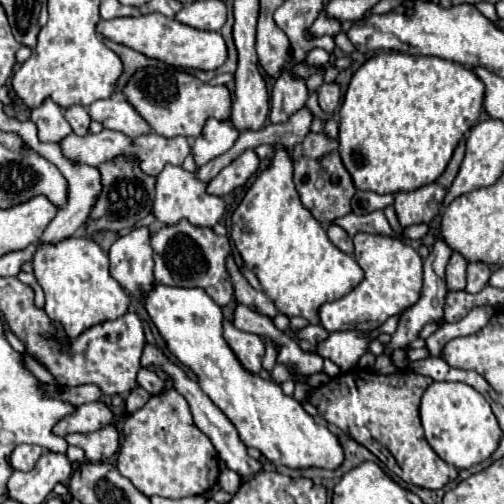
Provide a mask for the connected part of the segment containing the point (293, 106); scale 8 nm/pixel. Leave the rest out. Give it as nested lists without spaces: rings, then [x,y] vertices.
[[[292,59],[284,67],[282,76],[276,80],[272,90],[272,110],[270,110],[270,122],[280,124],[288,122],[292,114],[296,114],[300,108],[304,108],[308,100],[308,90],[304,80],[292,78],[290,72],[297,62]]]

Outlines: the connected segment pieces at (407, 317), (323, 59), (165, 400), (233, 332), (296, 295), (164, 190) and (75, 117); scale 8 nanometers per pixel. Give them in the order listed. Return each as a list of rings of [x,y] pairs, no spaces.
[[[440,238],[434,244],[430,256],[424,260],[424,288],[422,288],[422,296],[420,296],[420,300],[414,306],[410,306],[406,312],[402,312],[402,316],[398,320],[398,328],[392,334],[392,342],[388,346],[384,346],[384,354],[390,356],[396,348],[402,348],[402,346],[410,344],[412,340],[416,340],[416,336],[418,336],[418,332],[422,330],[424,324],[442,320],[442,316],[444,316],[444,300],[446,300],[446,294],[448,294],[446,282],[444,282],[444,268],[446,268],[446,264],[450,260],[450,254],[452,254],[450,246],[446,242],[442,242],[442,238]]]
[[[314,48],[308,54],[308,58],[306,58],[306,62],[310,62],[310,65],[320,66],[320,64],[326,64],[330,60],[330,54],[326,52],[326,50],[322,50],[322,48]]]
[[[168,390],[164,394],[152,396],[144,408],[136,410],[128,416],[124,428],[122,428],[122,446],[118,452],[118,470],[122,476],[126,476],[144,496],[164,496],[164,498],[186,498],[186,496],[198,496],[204,494],[208,488],[212,488],[218,482],[220,470],[218,470],[218,452],[210,444],[210,438],[202,434],[196,424],[192,422],[190,408],[186,404],[186,398],[178,394],[176,390]]]
[[[224,320],[224,338],[246,370],[250,370],[254,374],[258,374],[262,370],[264,342],[260,336],[238,330],[238,328],[234,328],[232,320]]]
[[[278,146],[270,166],[258,174],[234,210],[230,236],[244,264],[258,276],[262,290],[288,318],[302,314],[310,324],[320,324],[318,308],[346,296],[364,278],[358,262],[338,250],[328,240],[324,226],[302,208],[298,192],[294,192],[292,160],[284,146]]]
[[[166,164],[166,168],[158,174],[156,200],[154,200],[152,214],[162,224],[176,224],[178,220],[186,218],[194,226],[208,226],[208,228],[212,228],[224,216],[226,204],[224,204],[224,200],[220,196],[208,194],[206,186],[208,186],[206,182],[196,178],[196,172],[186,172],[182,166]]]
[[[70,106],[64,110],[66,120],[70,122],[74,134],[88,134],[88,124],[90,124],[90,116],[86,112],[84,106]]]

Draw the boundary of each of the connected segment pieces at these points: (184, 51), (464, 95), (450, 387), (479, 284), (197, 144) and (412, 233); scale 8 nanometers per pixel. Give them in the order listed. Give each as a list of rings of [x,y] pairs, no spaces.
[[[146,14],[140,18],[112,18],[100,20],[98,32],[112,42],[124,44],[132,50],[146,54],[148,58],[162,60],[170,66],[178,68],[196,68],[196,70],[216,70],[226,62],[226,44],[218,32],[204,32],[190,28],[186,24],[176,22],[174,18],[166,18],[162,14]]]
[[[382,52],[352,76],[340,108],[338,152],[358,190],[410,192],[434,182],[462,136],[476,124],[484,82],[474,70],[434,56]]]
[[[432,382],[422,396],[420,416],[432,450],[458,470],[488,460],[502,438],[502,430],[486,398],[462,382]]]
[[[484,262],[468,264],[468,286],[466,286],[466,292],[470,292],[470,294],[480,292],[488,284],[490,274],[492,274],[490,266],[484,264]]]
[[[208,118],[204,124],[202,134],[194,140],[192,154],[196,160],[196,166],[202,166],[210,162],[214,156],[220,156],[222,152],[228,152],[238,138],[238,128],[230,120],[216,120]]]
[[[420,224],[420,226],[406,226],[406,228],[402,230],[402,236],[408,238],[408,240],[420,240],[426,232],[428,232],[428,226],[426,226],[426,224]]]

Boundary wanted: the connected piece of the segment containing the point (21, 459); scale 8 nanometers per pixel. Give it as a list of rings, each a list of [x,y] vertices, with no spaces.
[[[20,444],[18,448],[14,448],[12,456],[10,456],[10,464],[14,470],[22,470],[28,472],[30,468],[34,468],[34,464],[38,462],[38,456],[42,454],[40,446],[34,444]]]

